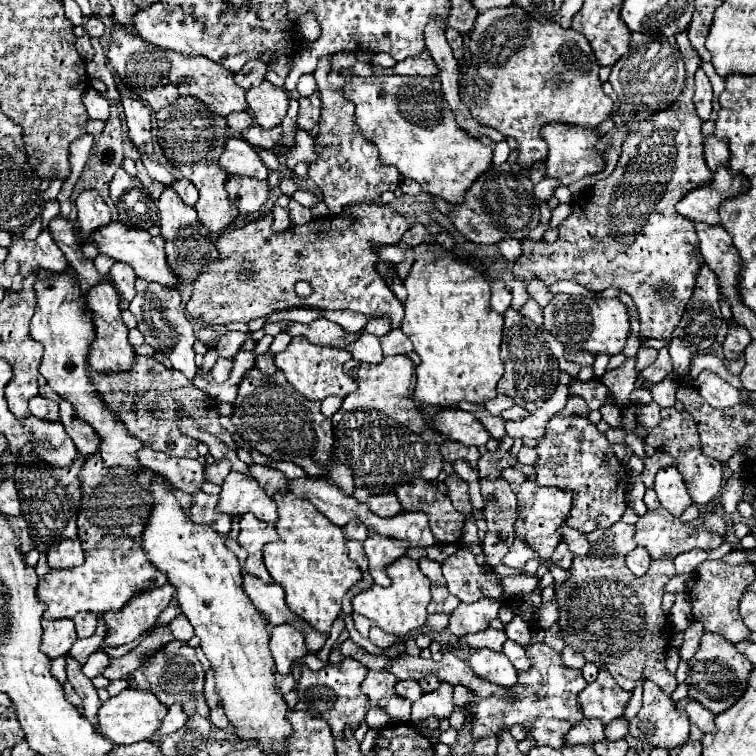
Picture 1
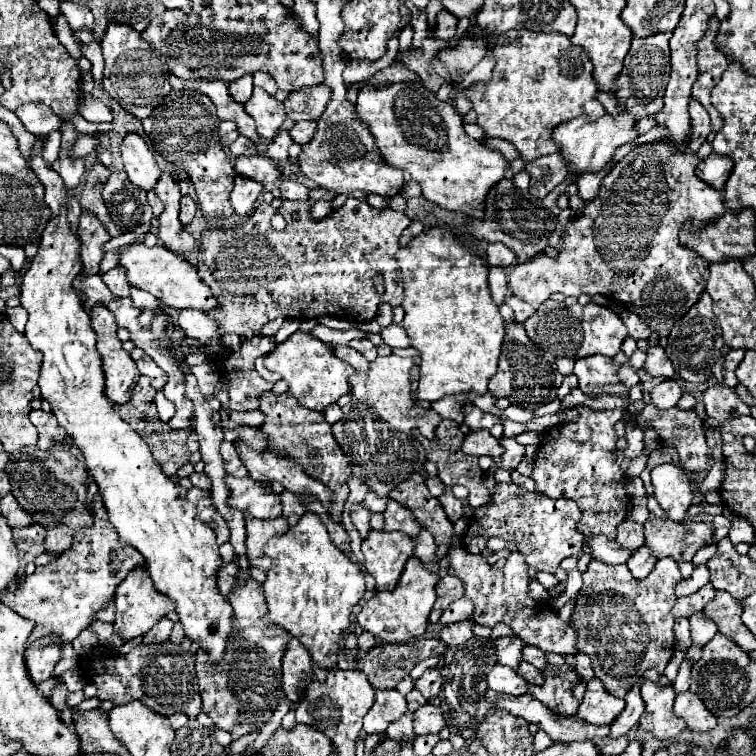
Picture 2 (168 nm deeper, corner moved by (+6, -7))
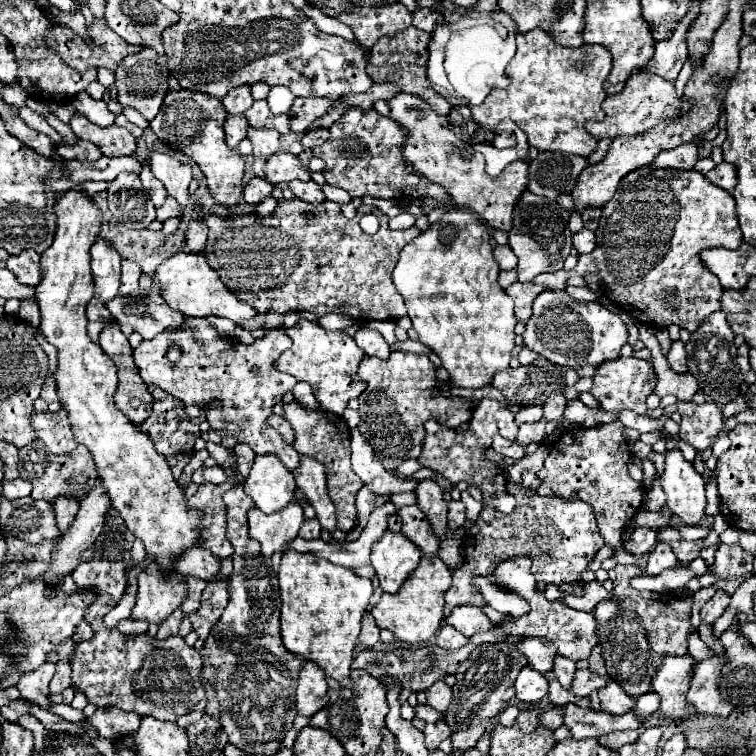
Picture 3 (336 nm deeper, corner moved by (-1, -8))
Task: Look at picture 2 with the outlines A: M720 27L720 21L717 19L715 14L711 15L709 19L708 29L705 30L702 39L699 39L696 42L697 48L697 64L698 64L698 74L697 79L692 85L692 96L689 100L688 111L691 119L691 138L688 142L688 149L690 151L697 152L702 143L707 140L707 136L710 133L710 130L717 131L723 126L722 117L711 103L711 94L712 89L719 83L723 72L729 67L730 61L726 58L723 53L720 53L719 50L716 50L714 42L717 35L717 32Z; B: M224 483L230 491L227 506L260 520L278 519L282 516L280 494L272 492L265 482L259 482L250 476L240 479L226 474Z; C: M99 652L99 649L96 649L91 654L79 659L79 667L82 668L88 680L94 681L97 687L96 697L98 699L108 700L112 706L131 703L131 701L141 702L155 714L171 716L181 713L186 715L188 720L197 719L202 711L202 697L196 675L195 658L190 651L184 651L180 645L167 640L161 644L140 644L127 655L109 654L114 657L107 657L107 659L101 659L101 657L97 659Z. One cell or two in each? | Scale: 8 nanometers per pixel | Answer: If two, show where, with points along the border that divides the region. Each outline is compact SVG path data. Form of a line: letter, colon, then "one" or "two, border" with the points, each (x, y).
A: two, border (692, 96), (709, 115), (712, 129)
B: one
C: one

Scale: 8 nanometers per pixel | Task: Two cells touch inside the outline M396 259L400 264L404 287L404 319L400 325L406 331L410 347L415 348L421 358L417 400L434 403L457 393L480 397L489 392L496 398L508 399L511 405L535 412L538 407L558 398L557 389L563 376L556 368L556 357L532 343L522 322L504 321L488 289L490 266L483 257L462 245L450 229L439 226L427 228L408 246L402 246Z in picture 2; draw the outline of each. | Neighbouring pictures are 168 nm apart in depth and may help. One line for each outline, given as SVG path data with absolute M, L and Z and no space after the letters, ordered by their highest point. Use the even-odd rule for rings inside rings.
M441 226L427 228L408 246L402 246L396 259L404 287L404 319L400 325L406 331L410 347L415 348L421 358L417 400L434 403L457 393L486 395L489 380L498 370L506 324L488 289L488 262L462 245L450 229Z
M517 320L506 322L498 370L488 384L490 395L508 399L511 405L535 412L538 407L543 407L558 398L557 389L562 381L563 376L556 368L556 357L532 343L522 322Z

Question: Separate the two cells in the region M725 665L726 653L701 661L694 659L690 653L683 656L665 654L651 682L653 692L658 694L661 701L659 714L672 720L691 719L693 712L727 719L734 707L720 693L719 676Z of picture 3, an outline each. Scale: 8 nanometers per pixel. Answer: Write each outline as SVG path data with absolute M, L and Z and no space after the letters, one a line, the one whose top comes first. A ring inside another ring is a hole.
M690 653L683 656L665 654L652 676L651 687L661 701L659 714L665 719L691 719L693 707L686 701L692 669L697 659Z
M722 653L708 660L697 661L692 669L690 689L686 701L694 713L719 716L727 719L734 707L720 693L719 676L727 665L727 654Z

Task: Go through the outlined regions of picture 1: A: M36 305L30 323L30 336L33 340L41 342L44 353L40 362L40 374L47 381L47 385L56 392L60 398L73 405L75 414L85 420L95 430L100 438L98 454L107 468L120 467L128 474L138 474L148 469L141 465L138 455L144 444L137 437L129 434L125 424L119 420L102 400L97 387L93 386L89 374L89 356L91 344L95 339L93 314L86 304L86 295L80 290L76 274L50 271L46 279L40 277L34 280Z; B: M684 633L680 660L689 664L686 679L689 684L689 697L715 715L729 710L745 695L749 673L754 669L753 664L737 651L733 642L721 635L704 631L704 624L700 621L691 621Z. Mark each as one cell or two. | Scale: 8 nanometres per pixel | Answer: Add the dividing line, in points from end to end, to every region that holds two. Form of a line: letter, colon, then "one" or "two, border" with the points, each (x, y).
A: one
B: two, border (704, 631), (695, 653), (688, 661)

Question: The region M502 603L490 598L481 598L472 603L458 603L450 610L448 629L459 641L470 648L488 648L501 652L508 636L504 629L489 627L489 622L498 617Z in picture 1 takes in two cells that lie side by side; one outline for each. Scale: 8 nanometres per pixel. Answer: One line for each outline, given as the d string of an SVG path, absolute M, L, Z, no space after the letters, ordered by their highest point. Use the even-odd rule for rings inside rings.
M481 598L472 603L459 602L457 607L450 610L448 629L459 639L481 632L498 617L501 607L502 603L490 598Z
M485 627L481 632L462 637L459 641L473 649L488 648L495 652L501 652L507 639L508 636L504 629Z

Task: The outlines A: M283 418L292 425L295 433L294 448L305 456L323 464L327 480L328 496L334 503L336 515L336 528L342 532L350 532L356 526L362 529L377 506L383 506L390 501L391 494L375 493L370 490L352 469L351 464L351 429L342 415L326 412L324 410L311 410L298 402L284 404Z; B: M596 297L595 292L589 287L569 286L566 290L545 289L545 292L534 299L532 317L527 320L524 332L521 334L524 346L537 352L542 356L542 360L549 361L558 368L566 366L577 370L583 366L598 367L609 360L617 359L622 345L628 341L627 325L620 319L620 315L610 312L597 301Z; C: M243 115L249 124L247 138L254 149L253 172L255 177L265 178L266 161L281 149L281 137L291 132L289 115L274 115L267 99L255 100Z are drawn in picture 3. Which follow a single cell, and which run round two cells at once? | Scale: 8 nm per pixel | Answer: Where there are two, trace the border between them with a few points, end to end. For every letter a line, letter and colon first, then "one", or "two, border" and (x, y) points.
A: two, border (365, 485), (355, 494), (358, 524)
B: two, border (566, 290), (575, 299), (596, 301)
C: two, border (249, 127), (273, 128), (281, 136)

